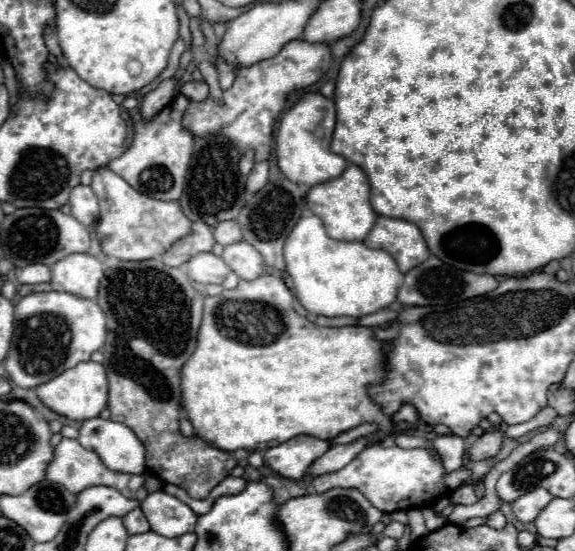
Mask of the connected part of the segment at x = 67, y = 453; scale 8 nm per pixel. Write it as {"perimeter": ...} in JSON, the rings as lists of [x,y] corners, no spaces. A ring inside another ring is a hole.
{"perimeter":[[[62,439],[58,443],[58,447],[54,449],[54,459],[46,469],[46,479],[70,489],[70,493],[80,493],[82,489],[86,489],[90,485],[106,485],[106,487],[118,489],[124,497],[130,497],[130,499],[134,499],[134,495],[140,487],[146,487],[148,491],[162,489],[162,481],[152,473],[142,473],[142,475],[116,475],[116,473],[112,473],[110,469],[106,469],[102,465],[102,461],[98,459],[98,455],[94,451],[84,449],[76,439]]]}

